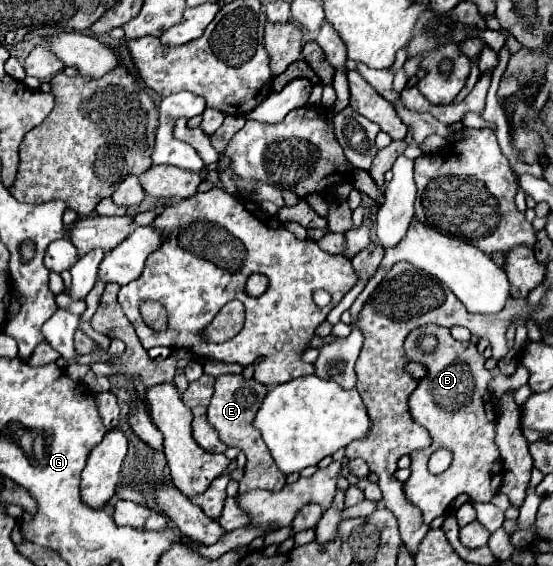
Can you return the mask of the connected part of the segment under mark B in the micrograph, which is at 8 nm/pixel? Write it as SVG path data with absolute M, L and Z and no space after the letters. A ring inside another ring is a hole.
M426 324L412 330L412 334L408 334L404 340L404 352L408 360L416 360L426 366L426 376L410 394L408 406L412 418L430 430L432 438L430 448L410 454L410 478L404 482L404 494L422 510L424 522L430 524L436 516L442 516L448 510L450 502L458 494L468 494L472 502L490 502L500 488L500 454L494 444L496 404L494 394L488 390L488 382L496 376L496 372L484 368L484 358L478 354L476 344L456 342L448 328L436 324ZM420 334L434 334L438 338L438 348L428 356L424 356L416 346L416 338ZM438 448L452 452L452 464L442 474L430 474L426 464L430 454Z

